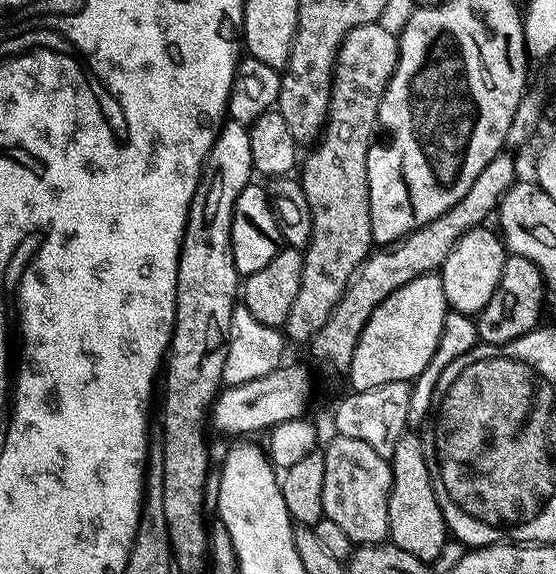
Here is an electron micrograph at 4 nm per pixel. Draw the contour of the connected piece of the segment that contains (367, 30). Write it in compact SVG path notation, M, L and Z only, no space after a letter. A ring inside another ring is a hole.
M377 22L374 24L366 24L365 26L357 26L353 30L349 30L349 34L345 34L345 38L339 47L339 53L335 59L335 72L331 75L331 97L329 98L329 110L327 111L327 123L323 126L323 131L317 143L310 149L311 152L302 157L301 171L298 173L297 179L303 186L305 192L305 202L309 204L309 214L311 215L311 237L307 243L307 247L302 249L303 265L301 266L301 287L297 289L297 298L293 298L293 307L289 310L289 318L282 326L282 331L285 333L286 339L291 340L295 344L306 345L317 334L317 330L321 330L321 326L325 326L325 322L329 320L329 314L333 314L333 310L337 306L337 302L345 294L347 283L353 278L353 274L362 264L367 261L367 257L373 251L373 241L371 239L371 223L369 222L369 178L367 177L367 155L373 143L375 128L377 132L377 121L379 118L379 103L387 89L389 78L393 74L393 70L397 66L397 58L399 57L399 42L396 33L385 30L385 26L381 26Z

